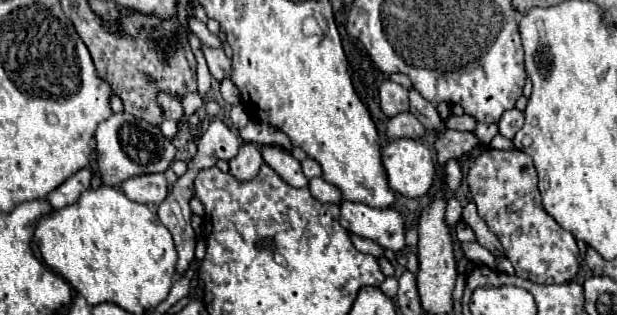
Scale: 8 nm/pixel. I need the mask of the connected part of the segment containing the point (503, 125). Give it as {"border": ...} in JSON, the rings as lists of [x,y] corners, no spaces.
{"border":[[[517,108],[507,110],[507,114],[503,114],[503,118],[499,120],[499,134],[513,140],[513,136],[521,126],[523,126],[523,112],[519,112]]]}

